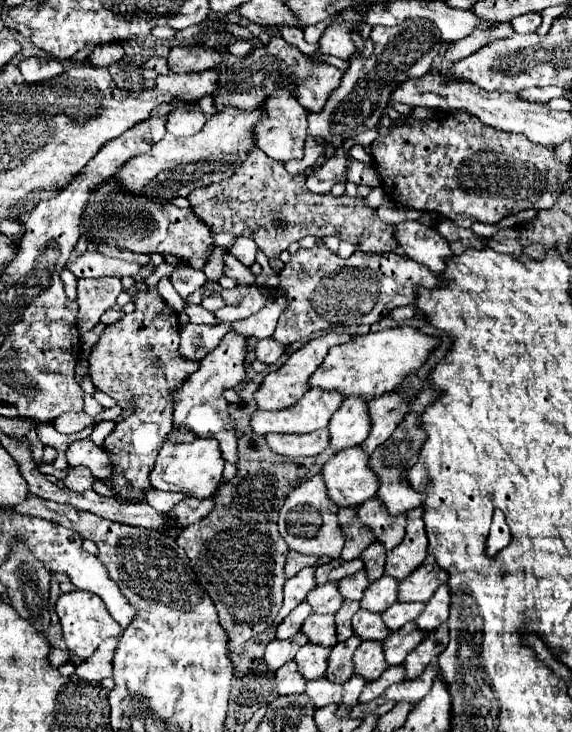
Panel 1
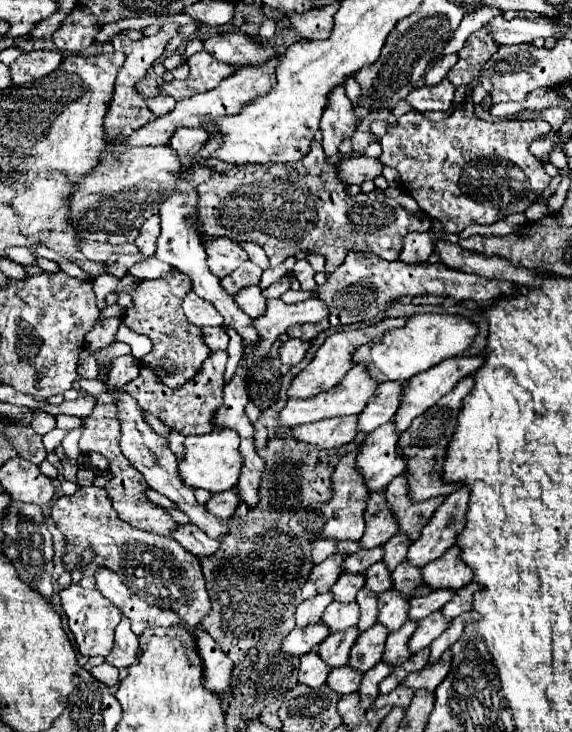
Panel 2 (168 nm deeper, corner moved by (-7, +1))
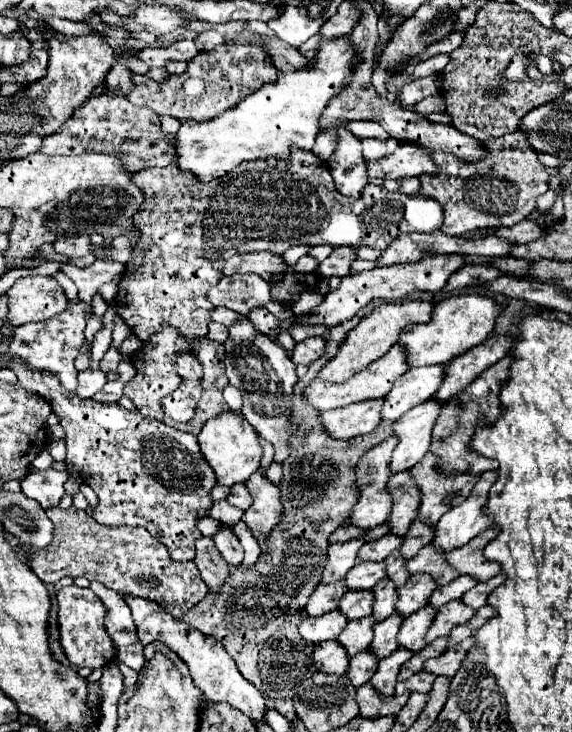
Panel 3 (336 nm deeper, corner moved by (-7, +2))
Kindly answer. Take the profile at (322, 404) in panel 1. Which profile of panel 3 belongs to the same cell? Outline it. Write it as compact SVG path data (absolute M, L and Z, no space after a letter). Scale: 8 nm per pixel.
M395 343L385 357L381 357L379 361L373 361L367 369L355 373L351 379L343 381L343 383L333 383L333 381L319 381L315 379L307 389L305 389L305 401L321 411L329 411L335 407L345 407L351 403L361 403L361 401L369 401L369 399L381 399L391 391L391 385L395 383L395 377L401 377L407 371L407 355L403 349L403 343Z

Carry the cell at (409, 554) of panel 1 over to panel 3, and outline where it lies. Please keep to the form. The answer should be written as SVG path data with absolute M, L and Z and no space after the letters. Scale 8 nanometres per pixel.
M495 471L483 473L469 499L439 519L433 539L435 547L441 551L457 549L493 525L493 521L483 513L483 505L487 505L487 493L493 483Z

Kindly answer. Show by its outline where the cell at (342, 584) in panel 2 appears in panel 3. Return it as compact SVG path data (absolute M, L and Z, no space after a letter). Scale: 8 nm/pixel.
M363 561L357 563L345 577L345 583L349 589L373 589L377 581L387 577L387 569L383 569L383 563Z

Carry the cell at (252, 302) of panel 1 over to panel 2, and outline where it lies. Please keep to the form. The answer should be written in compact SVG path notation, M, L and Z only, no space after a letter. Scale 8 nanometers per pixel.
M287 276L279 278L275 284L271 284L269 288L265 288L261 294L263 294L265 300L271 300L271 298L279 298L285 290L289 290L289 280L287 280Z

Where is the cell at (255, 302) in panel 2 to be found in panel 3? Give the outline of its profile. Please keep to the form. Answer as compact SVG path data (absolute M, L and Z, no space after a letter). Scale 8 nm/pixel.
M265 307L253 309L249 313L249 321L255 323L255 329L259 329L259 333L267 333L267 337L275 339L279 333L275 333L275 329L279 329L279 319L275 315L271 315Z

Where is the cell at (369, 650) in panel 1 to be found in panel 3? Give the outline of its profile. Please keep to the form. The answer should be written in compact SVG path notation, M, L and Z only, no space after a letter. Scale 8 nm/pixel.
M431 605L419 609L417 613L413 613L411 617L407 617L399 629L399 643L407 649L411 649L413 653L421 651L427 641L425 641L425 633L431 627L431 621L435 619L435 609L431 609Z

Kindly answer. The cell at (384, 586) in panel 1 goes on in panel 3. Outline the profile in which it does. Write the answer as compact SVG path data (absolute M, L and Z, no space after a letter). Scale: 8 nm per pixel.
M433 545L423 547L413 559L409 559L407 569L411 571L411 575L431 573L435 579L441 579L443 575L447 575L447 583L451 583L453 579L459 577L459 573L455 573L451 569L451 565L447 565L445 553L439 553L439 549L435 549Z

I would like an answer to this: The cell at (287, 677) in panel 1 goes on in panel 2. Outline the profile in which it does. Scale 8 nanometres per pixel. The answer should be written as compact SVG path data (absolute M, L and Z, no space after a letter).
M317 652L301 656L301 664L299 664L299 682L301 684L319 688L321 684L325 684L329 672L331 672L331 668L327 668L325 662L321 658L317 658Z

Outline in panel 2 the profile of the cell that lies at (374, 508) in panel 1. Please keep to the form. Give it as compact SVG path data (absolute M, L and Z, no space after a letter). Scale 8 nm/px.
M401 474L395 480L391 480L391 484L385 488L385 502L389 504L393 518L399 524L399 532L405 534L413 542L413 538L419 538L421 528L437 510L437 506L443 502L443 498L413 502L407 496L407 480Z

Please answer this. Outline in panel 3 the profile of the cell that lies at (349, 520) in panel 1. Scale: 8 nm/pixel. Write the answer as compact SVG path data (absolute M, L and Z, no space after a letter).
M401 471L391 477L389 491L393 495L393 511L387 519L391 523L391 533L405 535L411 521L417 519L419 487L415 485L415 481L411 481L409 471Z

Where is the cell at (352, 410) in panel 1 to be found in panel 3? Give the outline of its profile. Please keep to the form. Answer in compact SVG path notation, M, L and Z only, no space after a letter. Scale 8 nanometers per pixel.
M445 365L411 367L405 375L401 375L395 381L391 393L385 395L383 419L395 421L415 405L429 401L441 387L443 377L445 377Z

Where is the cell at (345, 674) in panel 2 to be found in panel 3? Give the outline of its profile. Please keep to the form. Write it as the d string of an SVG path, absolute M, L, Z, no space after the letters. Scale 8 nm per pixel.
M369 649L363 653L357 653L355 657L351 657L351 667L347 671L347 677L351 679L351 683L355 687L359 687L375 675L377 663L379 663L379 659L375 659L375 655Z

